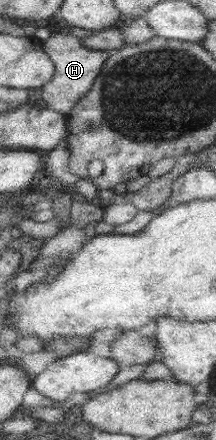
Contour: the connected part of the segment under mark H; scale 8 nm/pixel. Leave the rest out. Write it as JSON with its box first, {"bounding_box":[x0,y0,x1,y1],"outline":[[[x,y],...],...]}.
{"bounding_box":[41,34,111,115],"outline":[[[53,34],[42,43],[42,49],[54,63],[53,77],[41,87],[43,101],[45,101],[48,109],[66,115],[92,88],[95,78],[99,75],[111,52],[87,49],[87,47],[81,45],[79,37],[73,37],[69,34]]]}

